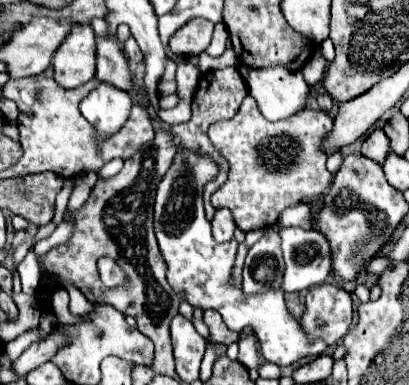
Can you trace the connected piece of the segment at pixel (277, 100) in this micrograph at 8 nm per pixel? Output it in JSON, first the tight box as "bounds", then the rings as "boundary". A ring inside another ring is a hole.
{"bounds":[246,68,310,120],"boundary":[[[254,68],[246,76],[246,84],[248,84],[248,94],[254,96],[254,100],[260,106],[260,112],[268,120],[284,120],[304,110],[310,94],[310,86],[302,78],[302,72],[288,72],[286,68]]]}

